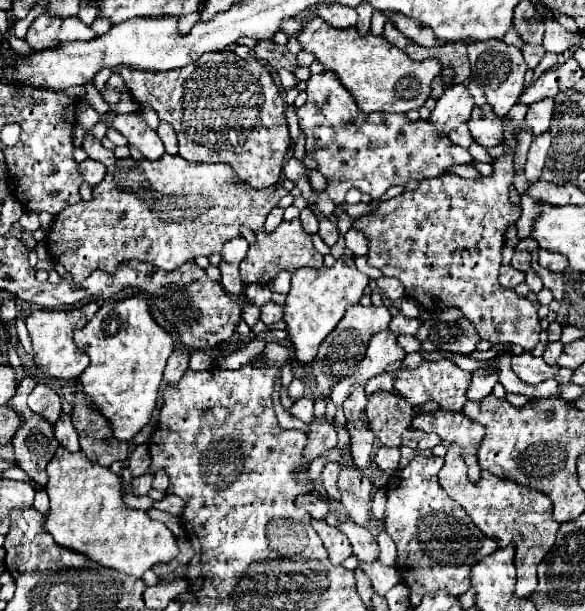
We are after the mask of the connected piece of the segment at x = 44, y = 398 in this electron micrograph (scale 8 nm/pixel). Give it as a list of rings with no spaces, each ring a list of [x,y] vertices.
[[[39,381],[29,395],[29,409],[47,419],[49,423],[55,423],[61,413],[59,395],[45,381]]]

